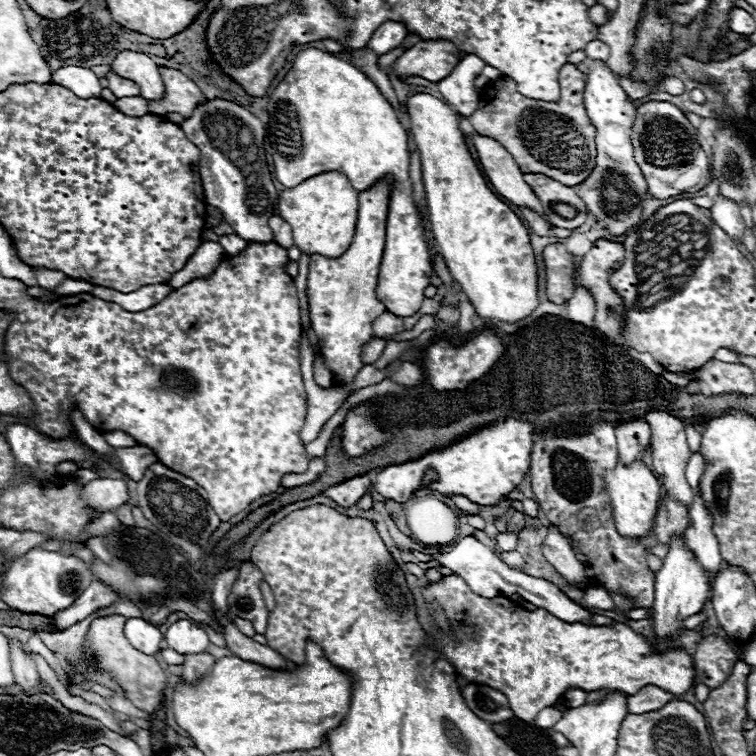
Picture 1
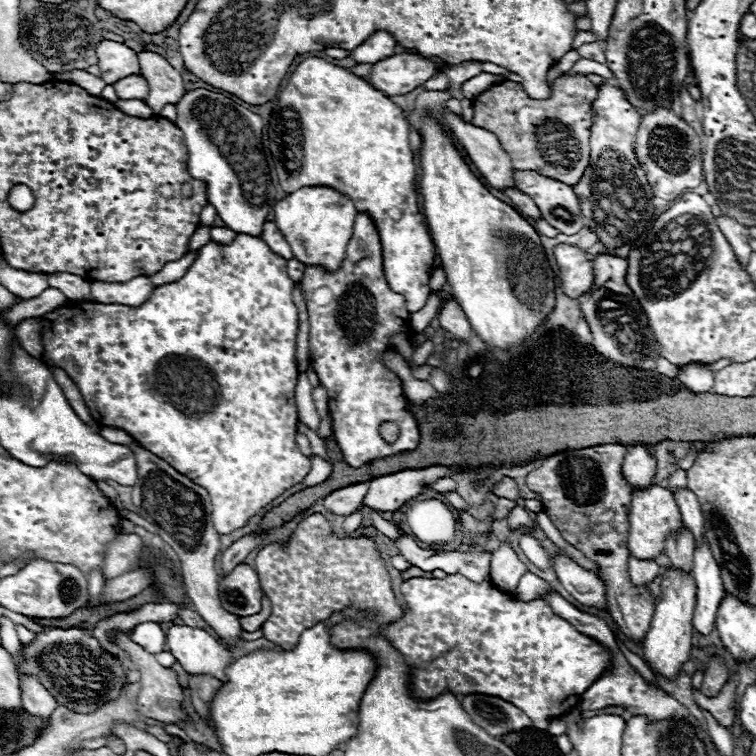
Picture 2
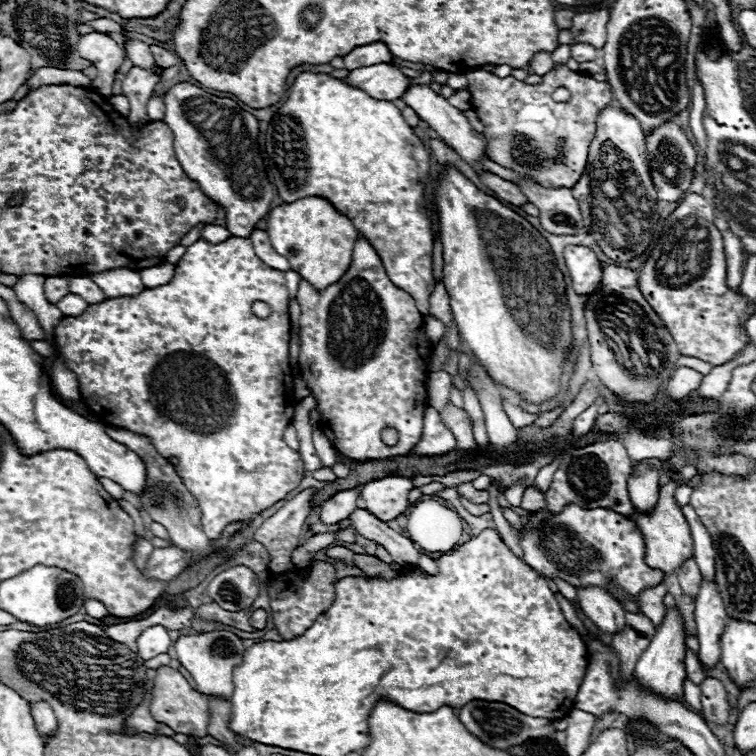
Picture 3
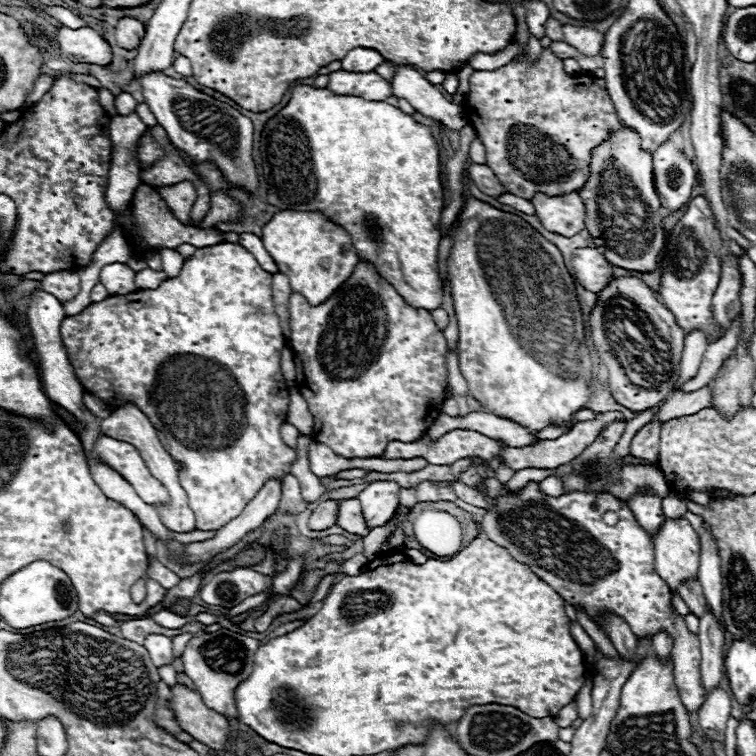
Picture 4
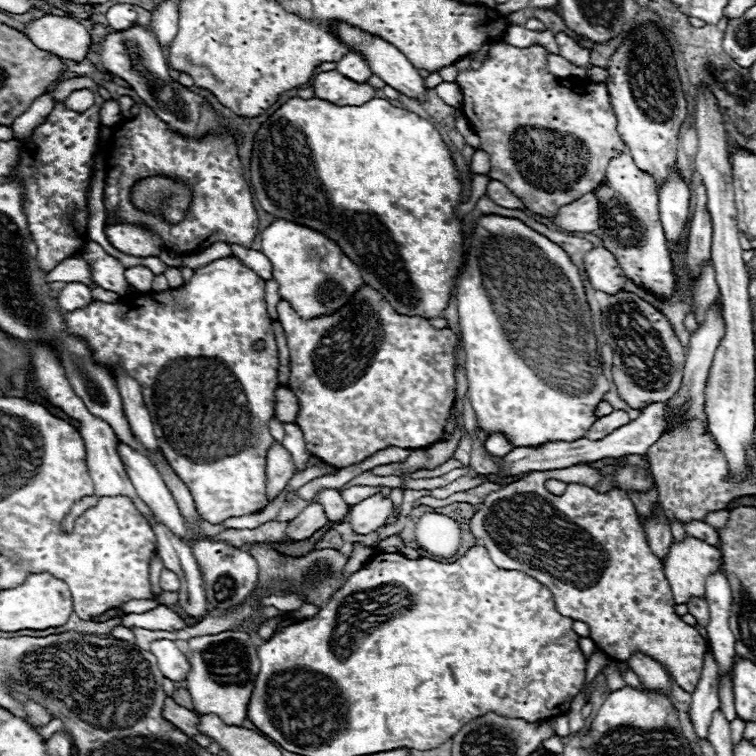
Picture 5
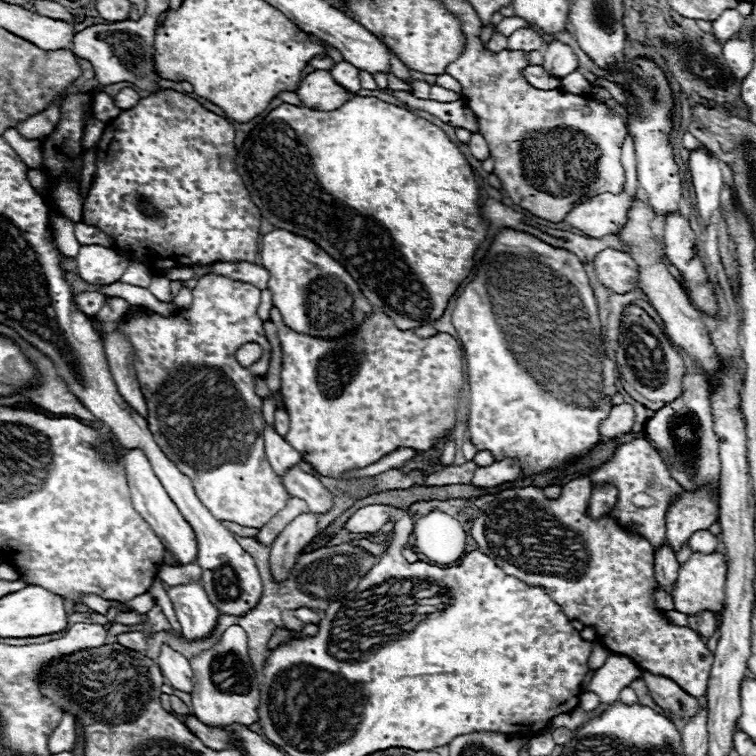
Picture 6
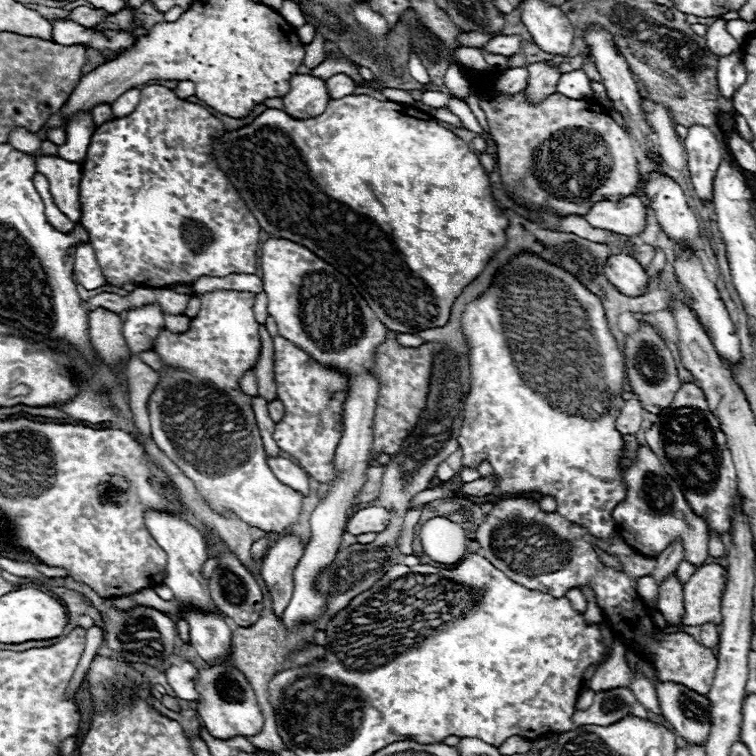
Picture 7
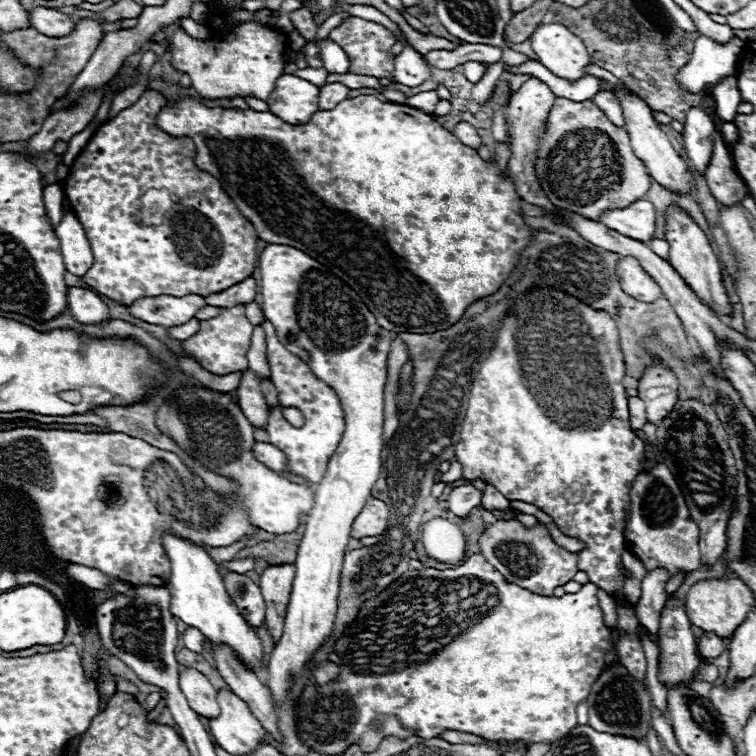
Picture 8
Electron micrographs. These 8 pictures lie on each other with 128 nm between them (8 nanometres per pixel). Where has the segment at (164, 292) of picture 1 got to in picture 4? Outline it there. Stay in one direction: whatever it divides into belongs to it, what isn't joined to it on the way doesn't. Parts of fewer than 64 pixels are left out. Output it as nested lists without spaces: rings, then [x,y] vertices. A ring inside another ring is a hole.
[[[120,262],[104,266],[100,270],[100,284],[106,286],[110,296],[112,294],[130,294],[136,290],[134,270],[130,270],[126,264],[120,264]]]

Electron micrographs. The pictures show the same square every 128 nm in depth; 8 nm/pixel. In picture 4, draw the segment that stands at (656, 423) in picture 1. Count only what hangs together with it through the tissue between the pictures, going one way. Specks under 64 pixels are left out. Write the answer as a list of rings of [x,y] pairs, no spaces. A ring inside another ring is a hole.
[[[687,512],[684,516],[690,522],[690,526],[696,530],[700,536],[702,544],[702,554],[700,554],[700,568],[698,568],[698,580],[704,590],[706,602],[710,612],[716,616],[716,620],[722,620],[722,586],[724,578],[720,572],[720,556],[718,556],[718,546],[706,528],[704,518],[698,518],[698,514]]]

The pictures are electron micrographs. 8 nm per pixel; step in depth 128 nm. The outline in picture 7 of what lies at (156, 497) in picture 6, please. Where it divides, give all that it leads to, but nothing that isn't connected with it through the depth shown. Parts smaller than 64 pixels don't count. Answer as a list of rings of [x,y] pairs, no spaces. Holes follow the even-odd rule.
[[[132,358],[128,362],[128,378],[130,378],[130,406],[136,416],[139,436],[133,435],[141,445],[142,438],[152,438],[150,430],[150,418],[148,418],[148,398],[154,392],[154,386],[158,384],[160,376],[150,366],[146,366],[140,358]],[[152,510],[146,512],[146,526],[148,526],[152,538],[162,546],[162,550],[164,550],[166,556],[168,556],[164,584],[174,592],[174,600],[166,600],[166,602],[163,602],[165,600],[162,600],[153,588],[142,589],[128,595],[128,597],[139,604],[152,606],[152,608],[156,608],[156,610],[162,610],[162,612],[168,612],[168,614],[176,614],[176,616],[182,614],[184,608],[194,608],[194,610],[200,610],[200,612],[218,612],[218,614],[222,614],[222,612],[218,610],[218,606],[214,606],[214,600],[210,598],[208,578],[202,576],[202,566],[204,566],[204,562],[210,558],[210,554],[208,554],[208,546],[206,546],[204,538],[200,536],[200,532],[198,532],[194,526],[190,526],[188,522],[184,522],[182,518],[178,518],[178,516],[170,516],[170,514],[164,514],[164,512],[152,512]]]

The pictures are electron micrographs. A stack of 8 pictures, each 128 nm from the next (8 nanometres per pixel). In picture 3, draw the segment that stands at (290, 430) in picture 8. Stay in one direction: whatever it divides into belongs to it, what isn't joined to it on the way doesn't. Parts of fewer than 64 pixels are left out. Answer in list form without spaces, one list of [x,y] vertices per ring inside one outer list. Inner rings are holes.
[[[358,238],[348,272],[322,292],[316,292],[306,280],[300,280],[296,300],[300,304],[298,368],[322,414],[318,426],[322,434],[340,454],[354,462],[406,456],[422,434],[424,412],[428,408],[426,374],[434,354],[434,344],[426,336],[424,316],[418,312],[414,298],[390,282],[376,250],[364,238]],[[384,428],[394,428],[398,432],[396,446],[386,446],[382,442],[380,434]]]

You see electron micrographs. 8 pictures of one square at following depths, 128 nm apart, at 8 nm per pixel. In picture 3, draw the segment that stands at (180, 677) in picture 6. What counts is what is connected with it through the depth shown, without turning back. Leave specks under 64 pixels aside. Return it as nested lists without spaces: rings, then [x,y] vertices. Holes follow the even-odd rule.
[[[152,626],[138,636],[138,654],[144,660],[154,658],[156,654],[164,654],[170,648],[172,648],[172,640],[168,636],[168,630],[162,626]]]

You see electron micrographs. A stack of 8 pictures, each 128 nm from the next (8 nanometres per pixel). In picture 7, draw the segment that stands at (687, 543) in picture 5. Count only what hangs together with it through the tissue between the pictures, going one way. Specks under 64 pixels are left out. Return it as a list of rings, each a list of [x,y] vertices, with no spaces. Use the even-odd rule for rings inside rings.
[[[702,564],[684,584],[684,618],[688,626],[702,626],[706,622],[722,624],[722,596],[726,590],[726,570],[718,564]]]

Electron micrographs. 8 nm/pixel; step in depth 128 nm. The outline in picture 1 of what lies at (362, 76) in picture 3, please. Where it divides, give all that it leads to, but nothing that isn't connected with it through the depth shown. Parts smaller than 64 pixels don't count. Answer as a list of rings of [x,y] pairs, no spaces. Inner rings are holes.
[[[428,40],[408,48],[398,60],[394,60],[390,72],[396,74],[400,80],[408,76],[420,76],[430,82],[440,82],[450,74],[460,58],[462,52],[458,52],[452,42]]]

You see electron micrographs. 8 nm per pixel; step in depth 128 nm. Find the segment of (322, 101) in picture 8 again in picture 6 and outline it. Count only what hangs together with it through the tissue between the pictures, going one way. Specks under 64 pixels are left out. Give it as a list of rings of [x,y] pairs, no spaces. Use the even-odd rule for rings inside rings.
[[[340,62],[336,64],[330,74],[334,74],[334,80],[340,84],[340,86],[346,86],[346,90],[350,90],[352,94],[356,94],[360,90],[360,78],[358,78],[358,70],[350,64],[350,62]]]

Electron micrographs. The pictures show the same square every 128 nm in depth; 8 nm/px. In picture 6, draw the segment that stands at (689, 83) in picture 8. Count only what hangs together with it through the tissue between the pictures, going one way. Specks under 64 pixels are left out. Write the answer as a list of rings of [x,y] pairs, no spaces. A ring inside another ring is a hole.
[[[728,8],[728,10],[724,10],[724,12],[720,14],[720,18],[716,18],[716,20],[712,22],[712,34],[714,34],[714,36],[718,38],[718,42],[722,44],[722,42],[726,42],[726,38],[732,38],[732,36],[738,32],[742,20],[744,20],[744,18],[736,12],[736,8]]]

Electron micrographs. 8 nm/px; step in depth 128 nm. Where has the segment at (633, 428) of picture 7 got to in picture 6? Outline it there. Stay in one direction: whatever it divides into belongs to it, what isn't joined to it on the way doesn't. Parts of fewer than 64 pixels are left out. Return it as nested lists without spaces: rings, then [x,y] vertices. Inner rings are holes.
[[[618,404],[612,408],[610,416],[600,424],[600,432],[606,438],[614,438],[614,434],[626,434],[626,430],[632,430],[634,420],[634,408],[630,404]]]

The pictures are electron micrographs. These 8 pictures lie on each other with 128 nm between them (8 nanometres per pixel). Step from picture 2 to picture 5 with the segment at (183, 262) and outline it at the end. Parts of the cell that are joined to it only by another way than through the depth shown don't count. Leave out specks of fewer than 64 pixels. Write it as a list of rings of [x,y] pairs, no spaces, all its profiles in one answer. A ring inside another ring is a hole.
[[[130,266],[130,268],[126,268],[126,282],[132,284],[134,288],[142,290],[142,292],[150,290],[152,278],[154,278],[154,274],[146,266]]]

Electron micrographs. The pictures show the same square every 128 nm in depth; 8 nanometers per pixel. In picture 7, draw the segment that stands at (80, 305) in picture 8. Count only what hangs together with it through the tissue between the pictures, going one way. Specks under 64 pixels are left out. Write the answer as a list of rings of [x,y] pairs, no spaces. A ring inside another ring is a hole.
[[[106,308],[88,310],[88,330],[92,346],[108,364],[118,364],[120,360],[128,358],[120,314]]]

